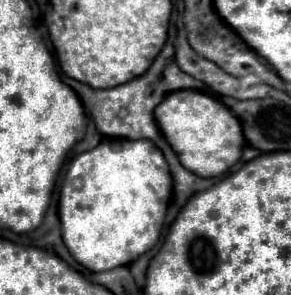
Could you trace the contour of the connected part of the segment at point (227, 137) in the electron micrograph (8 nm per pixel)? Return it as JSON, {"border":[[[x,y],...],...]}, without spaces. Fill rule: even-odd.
{"border":[[[198,90],[170,92],[156,106],[154,116],[168,144],[178,154],[182,166],[202,178],[222,176],[242,156],[242,148],[246,140],[238,118],[222,102],[214,100],[208,94],[202,94]]]}

